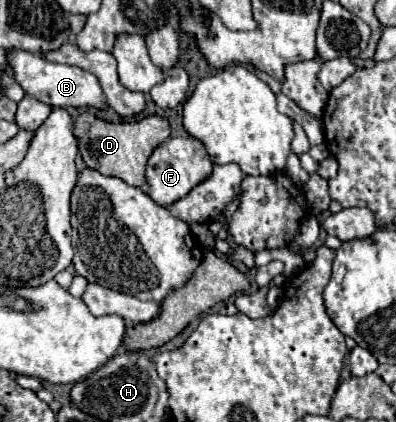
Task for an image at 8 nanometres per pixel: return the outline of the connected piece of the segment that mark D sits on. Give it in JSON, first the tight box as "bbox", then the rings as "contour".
{"bbox":[74,112,170,188],"contour":[[[82,112],[74,124],[74,134],[78,136],[80,156],[90,170],[102,172],[104,176],[116,176],[126,184],[140,188],[146,184],[144,170],[150,154],[170,138],[170,124],[160,116],[150,116],[138,122],[110,124],[92,116],[90,112]]]}

